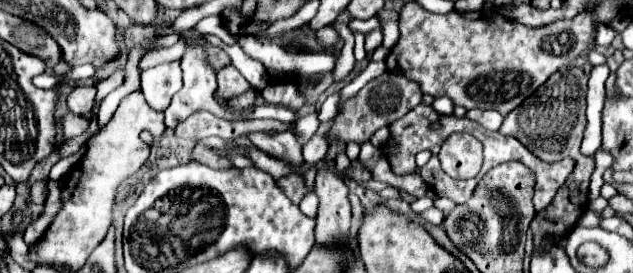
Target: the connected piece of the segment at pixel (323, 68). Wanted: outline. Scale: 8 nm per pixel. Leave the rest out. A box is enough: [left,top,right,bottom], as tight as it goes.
[238,37,336,75]

